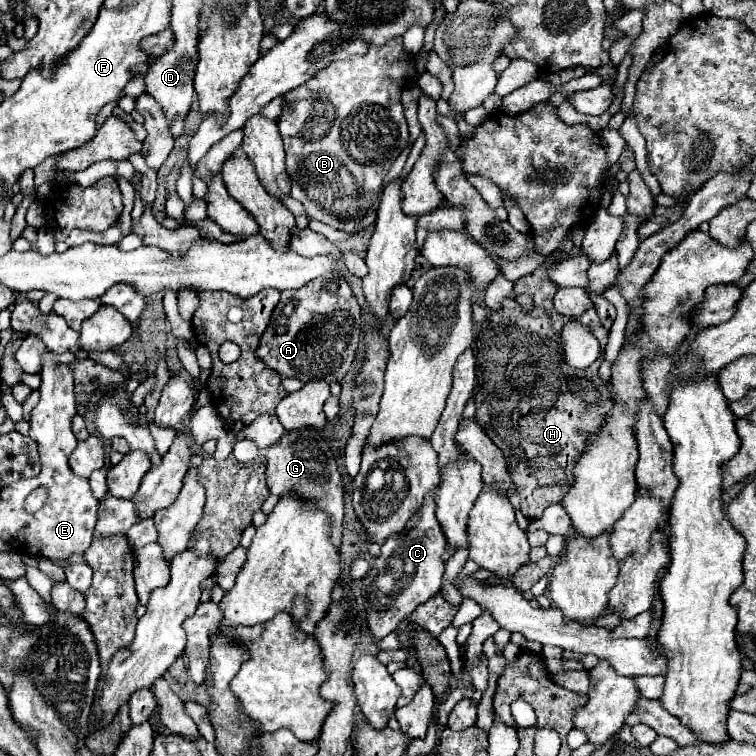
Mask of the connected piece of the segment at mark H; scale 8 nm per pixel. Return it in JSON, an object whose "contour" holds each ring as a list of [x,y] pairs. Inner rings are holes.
{"contour":[[[546,260],[532,274],[516,280],[512,298],[504,302],[504,308],[500,312],[492,312],[490,318],[482,322],[480,334],[476,338],[476,420],[480,426],[484,426],[484,432],[490,436],[490,440],[504,452],[512,484],[516,486],[522,500],[520,510],[528,520],[538,520],[548,506],[562,502],[564,494],[572,488],[574,466],[578,458],[584,454],[588,438],[604,426],[608,412],[614,406],[610,384],[598,376],[602,358],[598,358],[592,366],[584,370],[572,368],[564,360],[562,328],[568,322],[568,318],[554,310],[552,298],[558,292],[558,288],[546,276],[546,266],[554,262],[556,260]],[[524,292],[530,294],[534,300],[530,312],[524,312],[514,298]]]}

